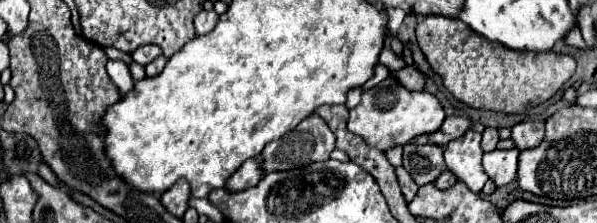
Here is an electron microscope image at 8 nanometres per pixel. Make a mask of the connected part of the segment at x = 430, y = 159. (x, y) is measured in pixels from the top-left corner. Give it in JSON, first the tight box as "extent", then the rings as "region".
{"extent":[403,144,447,186],"region":[[[407,144],[403,150],[403,168],[419,186],[435,182],[435,178],[447,170],[447,164],[443,162],[443,148],[439,146]]]}

